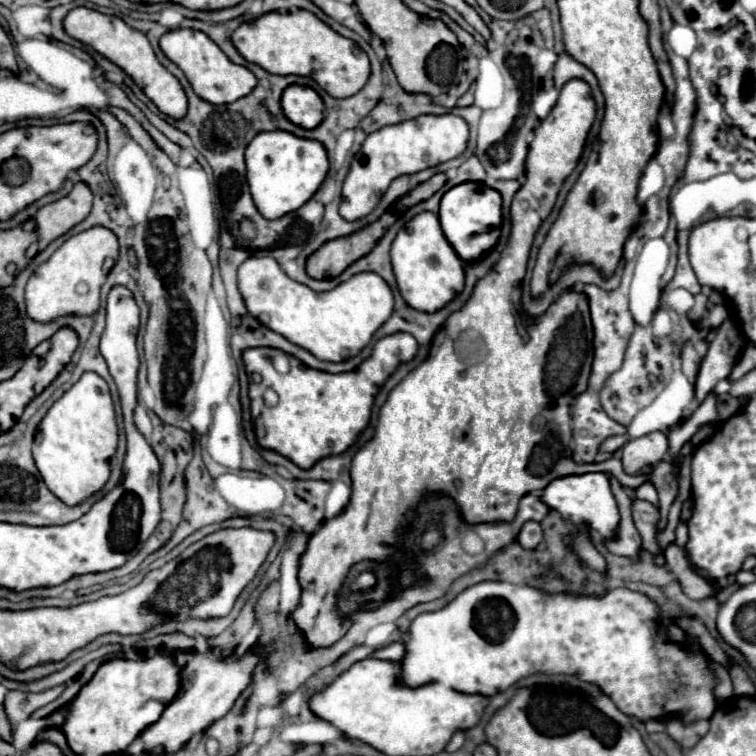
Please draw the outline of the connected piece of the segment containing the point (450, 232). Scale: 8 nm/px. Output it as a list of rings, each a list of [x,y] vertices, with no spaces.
[[[461,183],[453,189],[449,189],[441,199],[441,211],[439,221],[443,227],[443,233],[455,253],[467,261],[479,261],[485,257],[499,239],[499,227],[501,227],[501,197],[495,189],[483,185],[483,183]]]

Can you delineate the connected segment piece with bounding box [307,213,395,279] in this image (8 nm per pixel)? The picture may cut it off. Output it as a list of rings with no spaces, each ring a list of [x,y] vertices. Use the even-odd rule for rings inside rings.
[[[385,213],[379,221],[367,225],[359,233],[327,241],[307,259],[307,273],[313,279],[331,279],[341,275],[349,265],[365,257],[393,223],[395,215]]]

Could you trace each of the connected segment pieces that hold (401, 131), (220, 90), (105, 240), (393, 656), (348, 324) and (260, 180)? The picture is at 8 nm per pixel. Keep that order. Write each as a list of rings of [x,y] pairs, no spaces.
[[[453,113],[421,115],[415,121],[403,121],[403,125],[391,125],[391,129],[379,129],[379,133],[371,133],[371,137],[363,141],[345,177],[339,215],[347,221],[367,217],[379,205],[393,179],[401,175],[413,175],[459,157],[467,149],[467,141],[469,127],[461,117]]]
[[[197,29],[167,31],[161,37],[159,45],[161,45],[161,51],[185,73],[195,95],[207,103],[213,103],[213,105],[233,103],[233,101],[249,95],[257,85],[255,75],[247,67],[231,63],[227,59],[227,55],[205,33],[201,33]]]
[[[91,227],[67,239],[47,263],[29,277],[25,287],[27,315],[37,323],[51,323],[65,315],[95,315],[99,311],[99,291],[105,283],[103,263],[119,257],[115,233],[105,227]]]
[[[403,641],[391,643],[389,647],[383,647],[383,649],[375,651],[373,657],[375,659],[387,659],[387,661],[401,661],[405,657],[405,643]]]
[[[249,257],[239,267],[239,291],[247,311],[271,331],[307,349],[321,361],[357,357],[393,313],[393,293],[375,273],[359,273],[331,291],[317,293],[285,275],[273,257]]]
[[[287,131],[259,133],[245,149],[245,165],[247,165],[247,183],[255,207],[265,219],[279,219],[303,207],[315,195],[315,191],[319,189],[329,171],[327,151],[323,143],[315,139],[301,139]]]

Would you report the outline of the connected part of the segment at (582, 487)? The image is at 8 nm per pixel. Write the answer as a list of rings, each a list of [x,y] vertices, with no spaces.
[[[587,473],[583,477],[561,477],[559,481],[547,485],[541,501],[551,509],[559,511],[565,521],[571,521],[577,527],[595,529],[603,539],[615,539],[615,533],[619,529],[619,507],[611,493],[609,477],[605,473]]]

